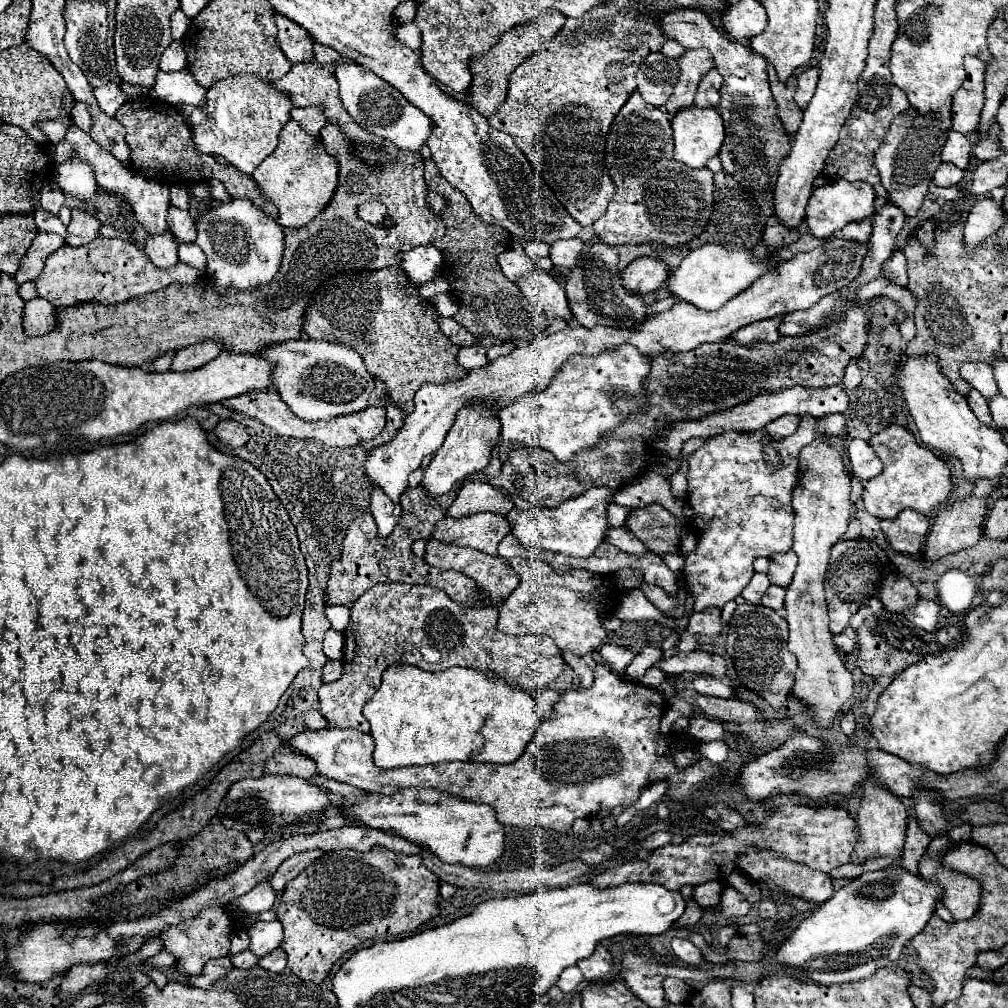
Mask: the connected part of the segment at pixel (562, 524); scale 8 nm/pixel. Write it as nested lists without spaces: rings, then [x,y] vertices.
[[[591,487],[585,493],[571,497],[557,507],[533,507],[525,511],[511,509],[507,513],[507,521],[511,527],[511,535],[521,541],[523,547],[539,547],[553,553],[563,553],[569,557],[591,557],[597,549],[597,545],[605,539],[605,531],[609,529],[607,523],[607,505],[609,489]]]

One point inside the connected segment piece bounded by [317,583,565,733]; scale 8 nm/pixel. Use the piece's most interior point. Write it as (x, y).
(392, 623)

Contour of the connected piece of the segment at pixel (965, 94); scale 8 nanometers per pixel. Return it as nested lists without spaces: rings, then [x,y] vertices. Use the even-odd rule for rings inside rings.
[[[965,55],[965,71],[967,79],[963,85],[957,89],[953,95],[953,105],[951,105],[951,123],[953,129],[971,135],[979,127],[981,119],[981,109],[985,101],[985,63],[979,61],[973,55]]]

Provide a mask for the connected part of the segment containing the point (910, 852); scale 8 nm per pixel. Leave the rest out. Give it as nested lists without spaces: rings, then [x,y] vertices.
[[[909,819],[907,823],[907,839],[905,839],[905,849],[903,849],[903,867],[907,871],[917,871],[917,861],[921,857],[921,853],[927,851],[929,847],[929,837],[925,835],[925,831],[915,823],[915,819]]]

